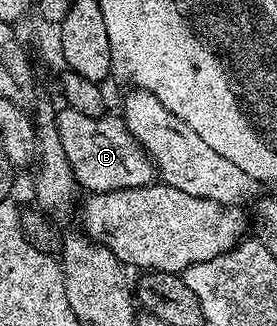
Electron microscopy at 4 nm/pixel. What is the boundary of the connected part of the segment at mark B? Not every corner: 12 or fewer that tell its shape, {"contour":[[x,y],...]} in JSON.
{"contour":[[107,113],[55,114],[83,192],[155,182],[153,160]]}

